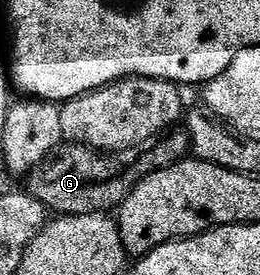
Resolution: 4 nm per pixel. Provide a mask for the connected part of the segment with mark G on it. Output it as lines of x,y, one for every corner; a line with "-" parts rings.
184,128
166,130
160,138
146,145
136,156
129,157
121,152
106,154
93,150
89,146
69,144
56,156
50,158
45,165
38,166
32,174
28,175
27,190
45,205
46,211
57,216
85,213
104,214
116,211
122,200
137,187
138,182
151,176
151,172
171,168
176,162
186,161
190,154
189,131

